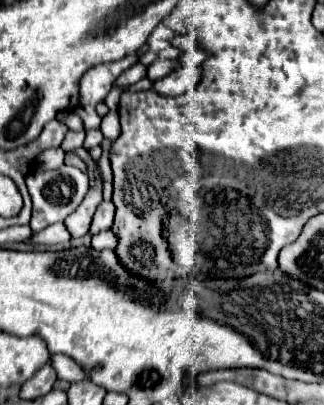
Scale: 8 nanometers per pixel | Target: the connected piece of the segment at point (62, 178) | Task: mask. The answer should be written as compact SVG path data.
M61 166L57 170L45 170L45 172L33 172L27 176L27 188L33 198L33 218L31 228L43 230L55 222L63 222L85 198L89 190L89 178L85 172L81 172L75 166Z

